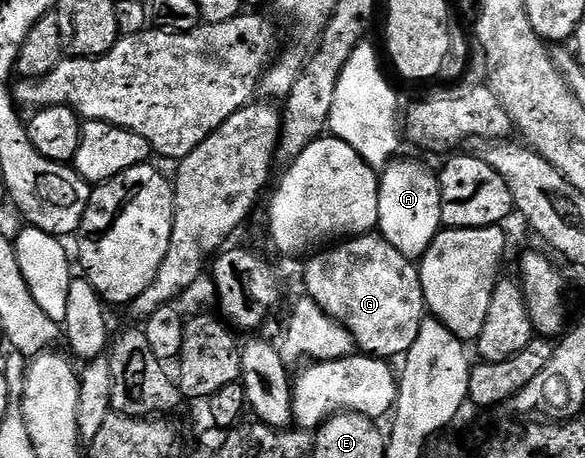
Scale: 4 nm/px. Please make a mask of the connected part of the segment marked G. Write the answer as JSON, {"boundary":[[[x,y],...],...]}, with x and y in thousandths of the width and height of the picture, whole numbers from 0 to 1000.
{"boundary":[[[650,513],[602,515],[568,533],[545,555],[547,561],[535,563],[518,596],[518,614],[525,620],[523,646],[535,651],[576,707],[588,710],[600,725],[615,773],[650,784],[687,782],[694,775],[713,740],[713,723],[720,723],[730,675],[715,576]]]}

